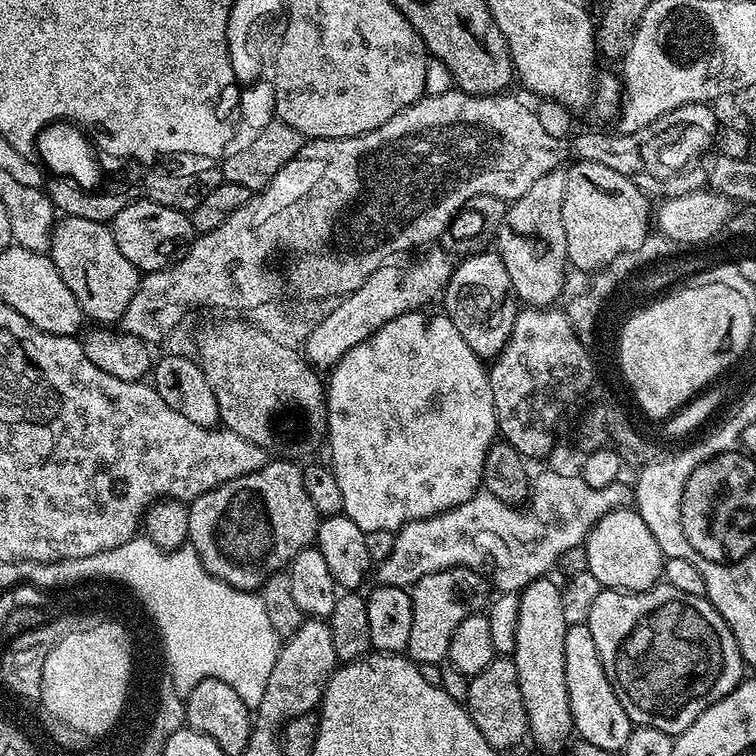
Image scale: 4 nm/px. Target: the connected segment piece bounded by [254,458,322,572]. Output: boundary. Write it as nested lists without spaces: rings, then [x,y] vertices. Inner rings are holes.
[[[272,458],[262,470],[254,470],[254,486],[262,490],[276,528],[276,560],[270,562],[278,566],[278,572],[285,571],[297,554],[315,541],[322,517],[306,494],[303,467],[291,458]]]

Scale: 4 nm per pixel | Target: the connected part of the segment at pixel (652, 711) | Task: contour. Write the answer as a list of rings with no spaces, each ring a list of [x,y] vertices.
[[[663,582],[644,592],[602,590],[590,609],[587,625],[598,649],[598,658],[602,658],[602,670],[606,670],[614,694],[618,694],[618,702],[622,702],[622,710],[626,710],[636,726],[645,724],[669,734],[684,732],[698,714],[726,698],[746,676],[738,642],[707,596],[682,594],[682,590],[674,590],[674,586]]]

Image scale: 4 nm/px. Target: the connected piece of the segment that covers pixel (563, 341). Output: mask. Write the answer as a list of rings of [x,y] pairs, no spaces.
[[[524,306],[516,313],[514,330],[510,334],[506,346],[497,354],[495,360],[491,361],[490,367],[488,368],[488,381],[490,382],[490,390],[494,394],[494,410],[496,411],[496,426],[499,435],[507,440],[510,446],[514,446],[514,450],[518,450],[518,454],[522,454],[529,461],[535,462],[535,460],[540,460],[543,456],[551,454],[552,447],[556,444],[556,431],[560,428],[560,419],[567,414],[568,407],[570,407],[579,396],[583,396],[584,398],[589,395],[589,389],[592,387],[593,382],[593,373],[588,352],[576,336],[574,326],[570,324],[570,318],[566,318],[564,311],[556,306],[546,308]]]

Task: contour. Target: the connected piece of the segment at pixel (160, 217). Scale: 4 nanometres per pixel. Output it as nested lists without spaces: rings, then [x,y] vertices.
[[[147,198],[139,199],[133,199],[110,221],[112,236],[121,253],[141,273],[161,272],[163,268],[171,268],[179,262],[180,257],[188,251],[193,235],[192,221],[183,212],[158,206],[158,202]]]

